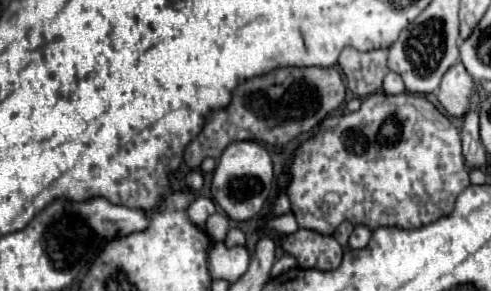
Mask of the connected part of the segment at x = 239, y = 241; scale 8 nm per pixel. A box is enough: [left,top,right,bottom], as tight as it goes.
[225,228,245,246]

